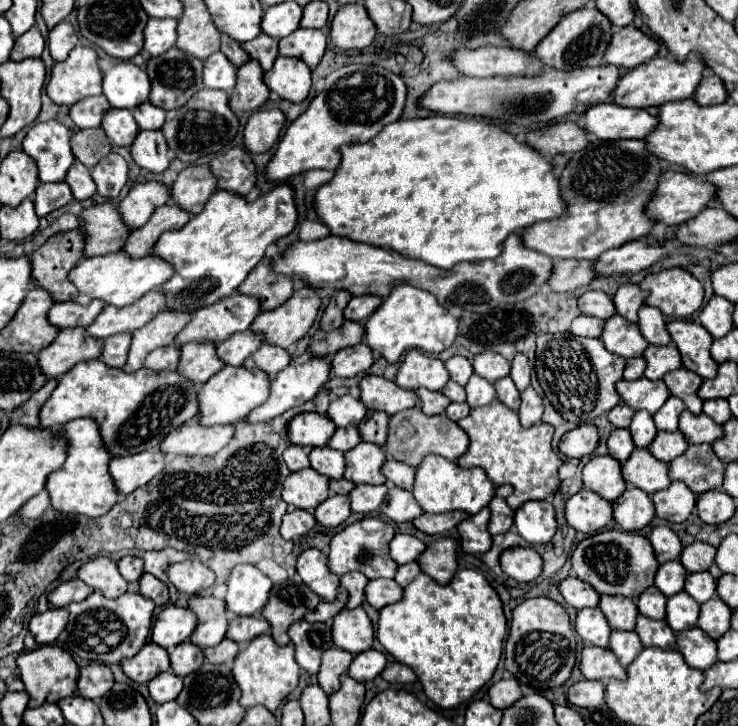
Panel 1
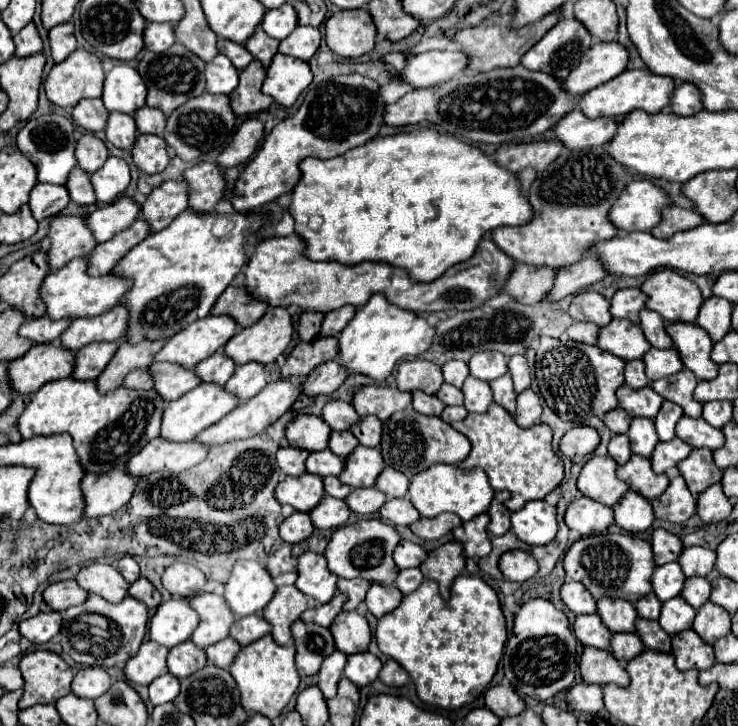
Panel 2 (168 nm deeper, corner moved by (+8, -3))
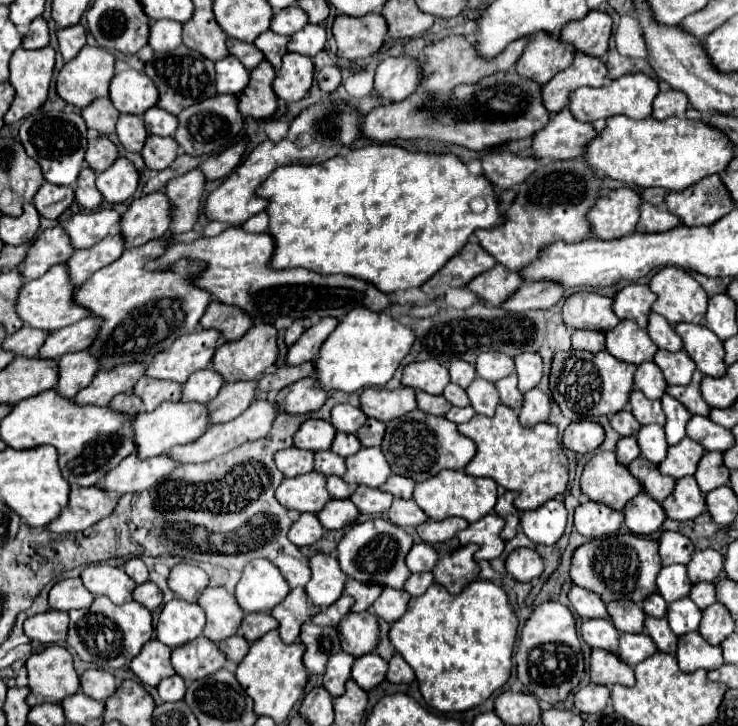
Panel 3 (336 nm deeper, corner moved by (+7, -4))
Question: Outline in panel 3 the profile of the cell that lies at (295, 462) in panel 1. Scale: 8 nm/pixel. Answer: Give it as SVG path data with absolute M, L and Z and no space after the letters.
M285 448L275 454L275 464L283 472L283 476L299 476L313 470L313 452L301 448Z

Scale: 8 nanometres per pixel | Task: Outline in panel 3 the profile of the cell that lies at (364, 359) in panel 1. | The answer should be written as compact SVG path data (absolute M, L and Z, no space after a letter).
M303 378L275 396L275 404L279 412L285 414L307 414L319 410L327 400L327 392L317 388L313 378Z

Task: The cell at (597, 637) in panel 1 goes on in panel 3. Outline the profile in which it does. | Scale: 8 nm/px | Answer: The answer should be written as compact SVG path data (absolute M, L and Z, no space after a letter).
M585 620L581 626L581 634L591 648L603 648L607 652L615 652L619 646L617 642L619 632L609 620Z

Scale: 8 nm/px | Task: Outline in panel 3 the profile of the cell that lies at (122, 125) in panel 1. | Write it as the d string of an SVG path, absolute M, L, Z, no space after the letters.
M121 114L119 122L117 122L117 136L123 144L125 150L129 152L141 152L145 138L149 136L143 118L141 116L129 116L129 114Z

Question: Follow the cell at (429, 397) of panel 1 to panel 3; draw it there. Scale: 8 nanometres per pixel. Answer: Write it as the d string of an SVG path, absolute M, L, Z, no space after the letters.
M417 392L417 408L433 416L445 416L451 404L443 396L431 396L431 394Z

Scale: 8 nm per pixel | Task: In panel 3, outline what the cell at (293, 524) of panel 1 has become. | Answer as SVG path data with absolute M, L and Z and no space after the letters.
M301 514L301 518L291 526L289 540L295 546L311 546L323 536L323 526L315 514Z

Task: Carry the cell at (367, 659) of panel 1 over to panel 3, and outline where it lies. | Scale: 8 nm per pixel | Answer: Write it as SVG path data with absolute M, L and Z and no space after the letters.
M371 652L371 654L365 654L365 656L355 660L353 670L351 670L351 678L363 690L371 690L383 682L385 672L387 672L387 662L379 654Z

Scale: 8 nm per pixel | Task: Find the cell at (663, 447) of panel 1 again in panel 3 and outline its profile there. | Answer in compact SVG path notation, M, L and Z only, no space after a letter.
M683 438L679 444L671 446L667 452L667 458L659 464L659 472L673 476L673 478L683 478L691 476L697 472L697 462L705 454L705 448L691 438Z

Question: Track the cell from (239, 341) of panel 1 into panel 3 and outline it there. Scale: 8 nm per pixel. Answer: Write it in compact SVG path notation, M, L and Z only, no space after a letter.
M211 368L197 370L183 384L181 400L183 402L201 402L201 404L207 404L209 400L215 398L215 394L219 392L219 388L223 384L225 384L223 378L215 370L211 370Z

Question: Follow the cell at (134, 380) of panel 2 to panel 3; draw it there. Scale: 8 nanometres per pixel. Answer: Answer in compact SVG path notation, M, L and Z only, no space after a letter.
M125 392L125 394L119 394L117 398L113 398L113 402L109 404L109 408L113 412L123 412L123 414L137 414L143 410L143 402L131 394L131 392Z

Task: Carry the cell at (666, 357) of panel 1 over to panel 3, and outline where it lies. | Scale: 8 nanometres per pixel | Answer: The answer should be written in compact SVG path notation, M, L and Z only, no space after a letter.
M657 350L655 360L653 360L661 372L665 374L667 384L687 384L697 370L695 362L685 350L679 352L669 352L669 350Z

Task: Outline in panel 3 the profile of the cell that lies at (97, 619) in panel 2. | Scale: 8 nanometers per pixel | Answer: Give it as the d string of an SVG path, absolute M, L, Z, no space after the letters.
M97 596L89 610L71 610L69 638L67 644L79 654L81 660L91 662L103 670L115 670L127 666L143 648L147 640L151 640L153 624L151 612L135 600L129 600L121 606L115 606L107 596Z

